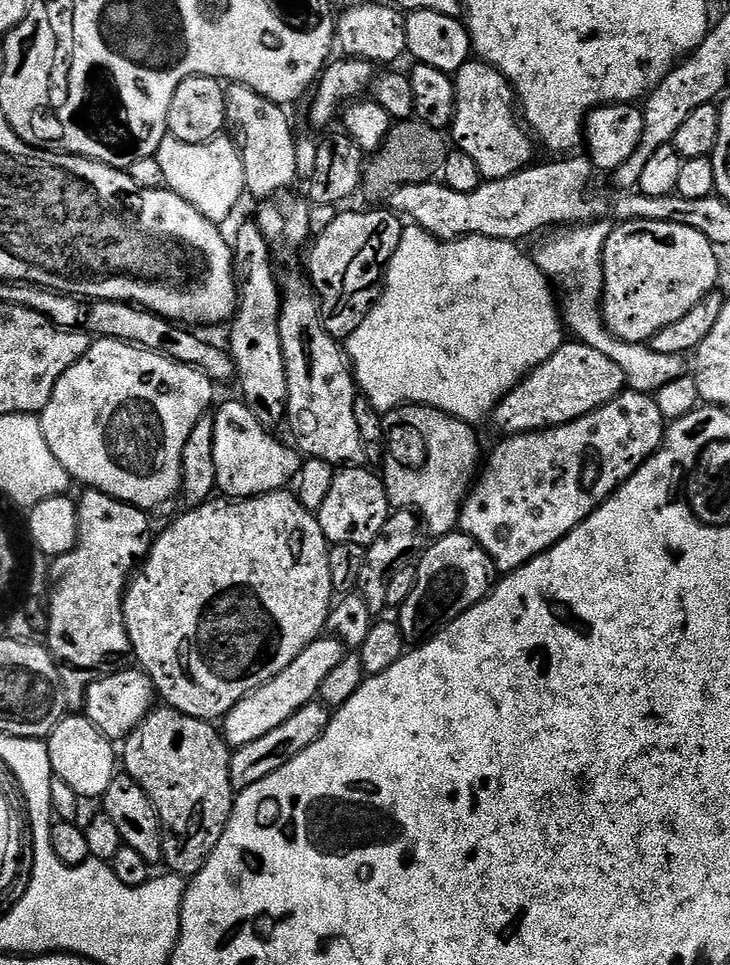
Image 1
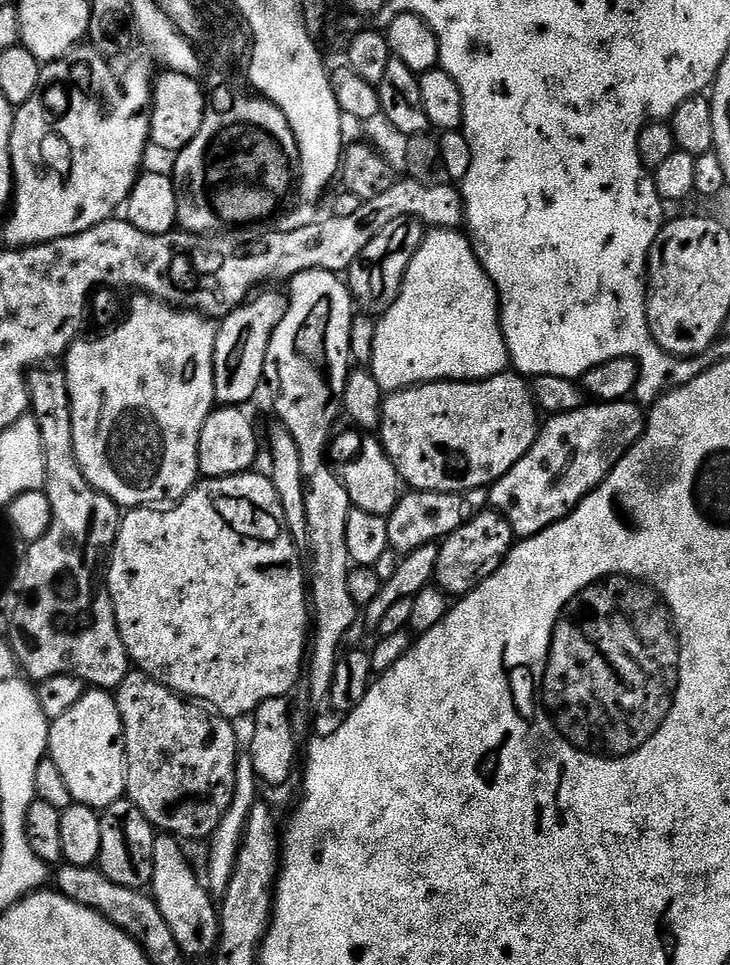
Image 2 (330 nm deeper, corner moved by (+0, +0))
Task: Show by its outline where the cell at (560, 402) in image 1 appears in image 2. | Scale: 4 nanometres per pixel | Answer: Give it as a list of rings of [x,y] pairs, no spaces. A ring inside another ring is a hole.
[[[509,370],[489,380],[442,380],[385,395],[378,439],[409,489],[417,492],[472,492],[475,488],[488,488],[502,479],[534,446],[541,427],[542,416],[532,400],[529,381]]]

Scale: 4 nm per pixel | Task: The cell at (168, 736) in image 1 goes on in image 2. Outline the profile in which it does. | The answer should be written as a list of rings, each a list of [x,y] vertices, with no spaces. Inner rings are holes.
[[[139,670],[129,671],[120,687],[115,689],[114,695],[118,714],[122,718],[122,726],[124,727],[124,759],[128,762],[127,799],[132,800],[134,806],[138,806],[138,810],[142,810],[142,814],[146,814],[146,818],[151,822],[152,827],[161,833],[177,837],[184,842],[187,840],[207,841],[214,835],[216,828],[222,822],[222,818],[230,810],[230,802],[234,798],[234,790],[236,789],[238,751],[236,752],[236,732],[232,729],[233,721],[201,706],[199,703],[193,702],[191,699],[170,691],[165,684],[160,684],[153,676],[148,676]]]

